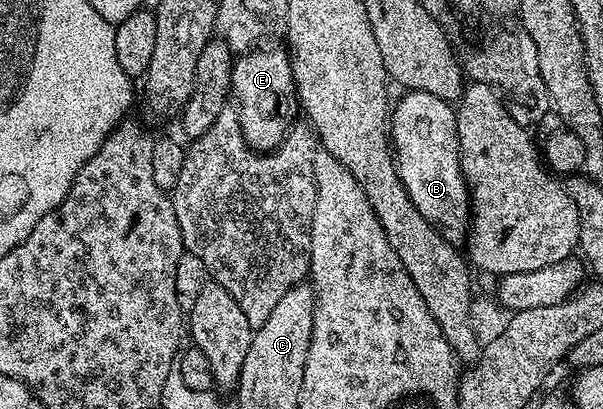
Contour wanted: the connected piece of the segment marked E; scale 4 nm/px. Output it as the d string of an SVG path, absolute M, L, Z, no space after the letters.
M282 46L279 47L271 47L268 51L252 49L240 54L231 65L231 90L234 98L239 98L237 110L241 133L256 153L274 151L296 122L297 100L291 57Z

